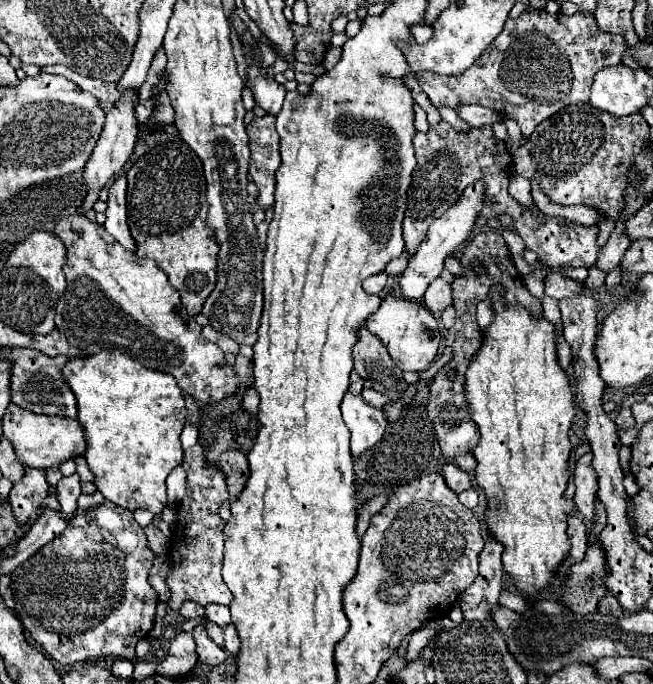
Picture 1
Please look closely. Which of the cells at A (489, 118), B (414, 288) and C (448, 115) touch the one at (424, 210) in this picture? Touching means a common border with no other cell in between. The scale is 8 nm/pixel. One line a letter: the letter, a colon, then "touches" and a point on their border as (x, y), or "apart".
A: touches (481, 126)
B: touches (453, 204)
C: touches (454, 128)

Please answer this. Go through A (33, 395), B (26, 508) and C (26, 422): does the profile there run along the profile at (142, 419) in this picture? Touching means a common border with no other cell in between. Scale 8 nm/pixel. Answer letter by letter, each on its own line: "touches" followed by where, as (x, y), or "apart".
A: touches (69, 387)
B: apart
C: touches (83, 434)

